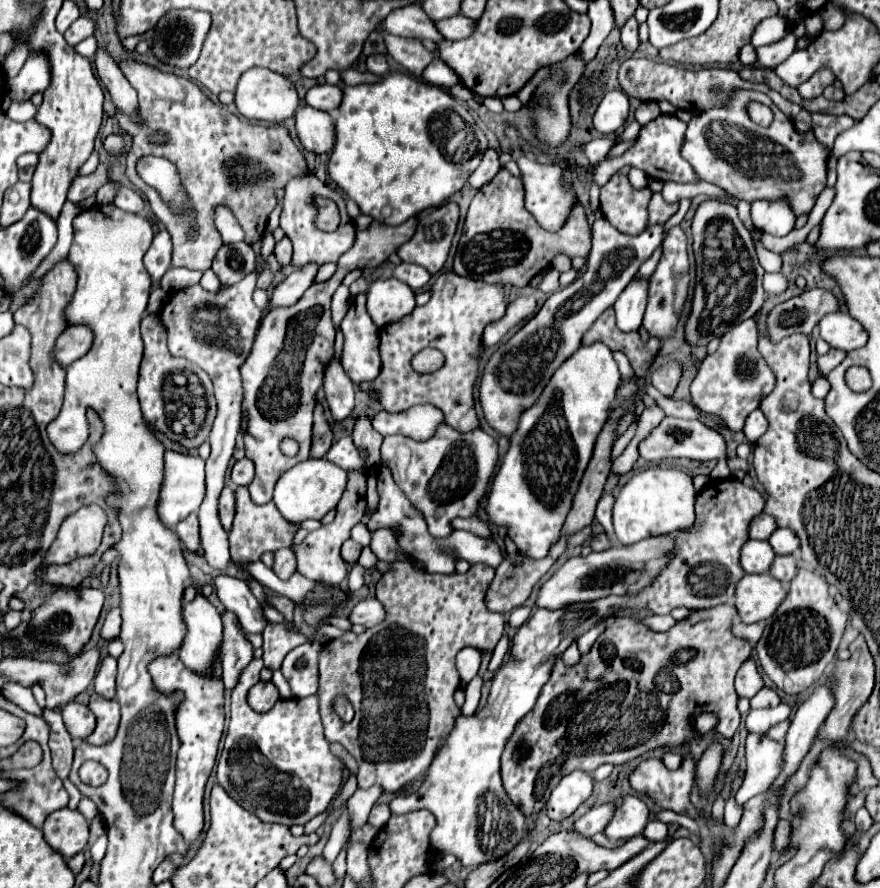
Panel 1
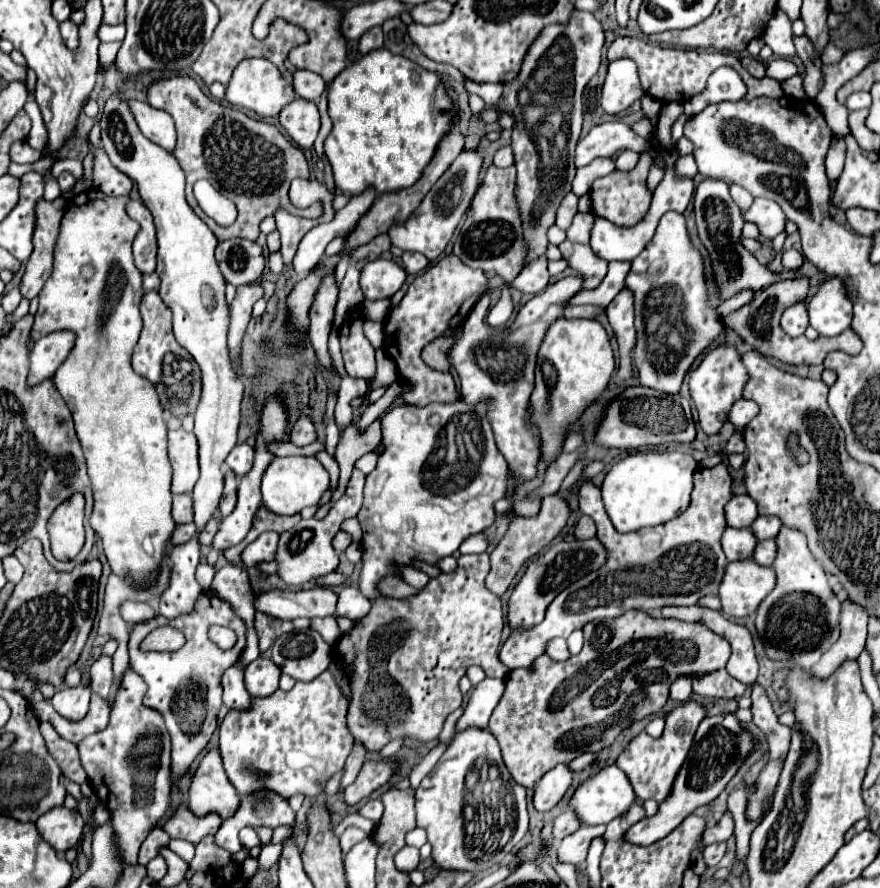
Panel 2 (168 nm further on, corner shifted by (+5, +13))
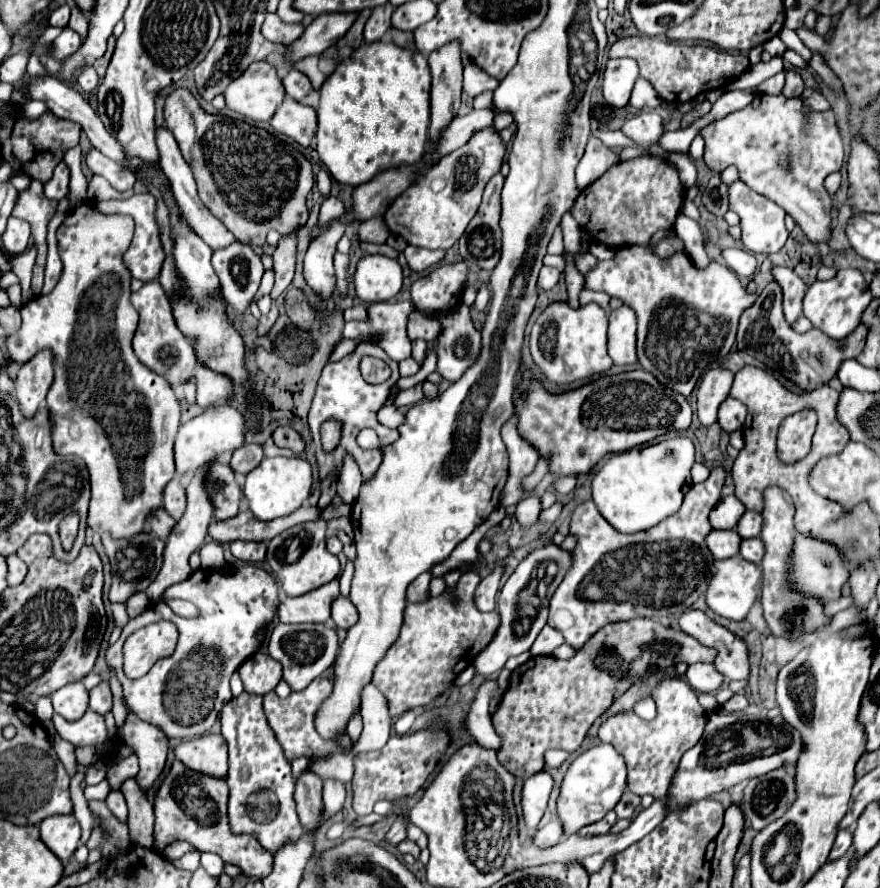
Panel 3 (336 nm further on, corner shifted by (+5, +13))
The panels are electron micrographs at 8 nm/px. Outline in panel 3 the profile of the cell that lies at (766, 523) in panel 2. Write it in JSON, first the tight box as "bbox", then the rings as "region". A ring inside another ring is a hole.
{"bbox":[737,511,763,539],"region":[[[745,511],[745,515],[743,515],[741,521],[737,523],[737,533],[741,533],[743,539],[751,539],[751,537],[759,537],[761,527],[763,527],[763,517],[761,517],[761,513]]]}

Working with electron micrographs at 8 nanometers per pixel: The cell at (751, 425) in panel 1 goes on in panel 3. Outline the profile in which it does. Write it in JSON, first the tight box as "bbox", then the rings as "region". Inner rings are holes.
{"bbox":[717,397,747,433],"region":[[[727,397],[719,407],[719,419],[717,421],[719,421],[723,431],[731,433],[731,431],[737,431],[743,427],[745,417],[747,417],[747,407],[741,401]]]}

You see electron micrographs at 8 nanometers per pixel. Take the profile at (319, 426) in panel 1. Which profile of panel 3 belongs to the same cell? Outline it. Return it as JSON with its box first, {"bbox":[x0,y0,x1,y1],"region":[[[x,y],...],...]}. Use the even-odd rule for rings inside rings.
{"bbox":[273,427,305,453],"region":[[[277,427],[273,433],[273,441],[277,447],[287,447],[287,449],[297,451],[297,453],[305,449],[303,437],[293,427]]]}

